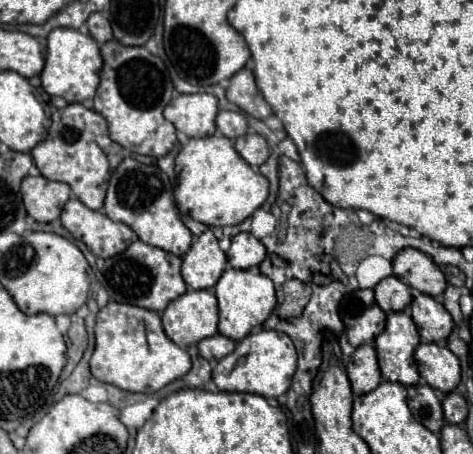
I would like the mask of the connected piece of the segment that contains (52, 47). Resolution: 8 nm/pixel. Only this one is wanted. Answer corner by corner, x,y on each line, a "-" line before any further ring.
57,27
47,35
47,59
45,69
41,71
43,89
49,95
63,97
67,103
81,103
95,95
99,85
99,71
101,71
101,55
99,45
91,35
83,35
77,29

